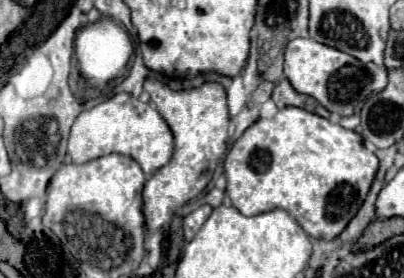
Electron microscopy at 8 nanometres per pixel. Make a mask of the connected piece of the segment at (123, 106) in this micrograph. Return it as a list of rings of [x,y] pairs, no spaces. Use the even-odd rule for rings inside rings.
[[[119,92],[105,102],[81,112],[71,126],[67,142],[67,154],[75,164],[85,164],[89,160],[115,152],[133,158],[145,176],[151,176],[161,166],[165,166],[173,154],[173,134],[157,108],[143,104],[127,92]]]

